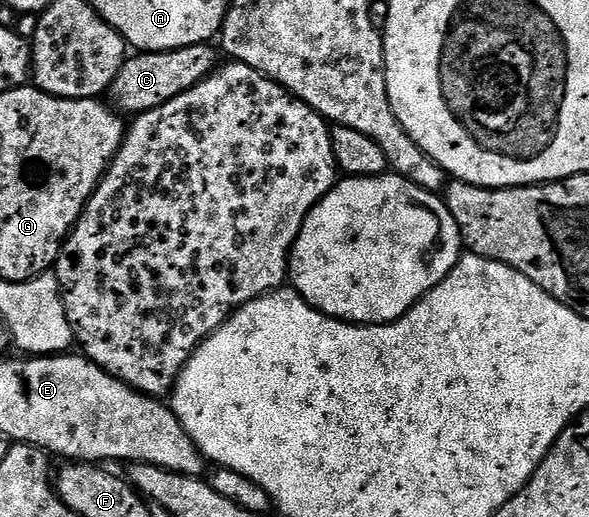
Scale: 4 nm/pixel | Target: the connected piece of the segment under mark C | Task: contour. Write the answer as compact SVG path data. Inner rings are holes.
M196 43L174 51L130 54L126 58L123 69L119 69L119 77L115 77L113 82L112 106L129 117L136 117L145 111L161 107L167 101L179 97L179 93L187 93L187 89L191 89L199 81L207 78L218 66L217 55L219 56L218 48L209 43Z

